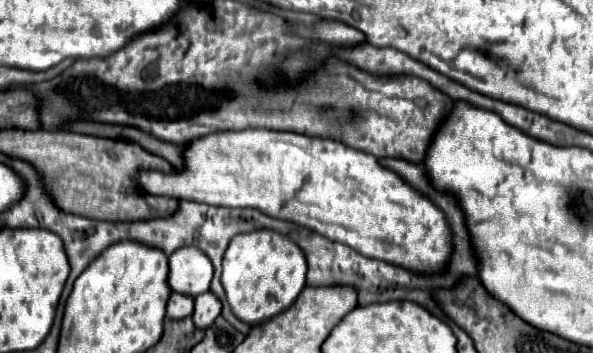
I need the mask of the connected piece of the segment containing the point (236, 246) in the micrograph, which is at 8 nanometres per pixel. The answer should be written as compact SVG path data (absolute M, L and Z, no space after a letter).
M259 229L235 235L223 257L221 283L233 315L249 325L263 323L287 309L305 287L307 263L303 251L281 233Z

